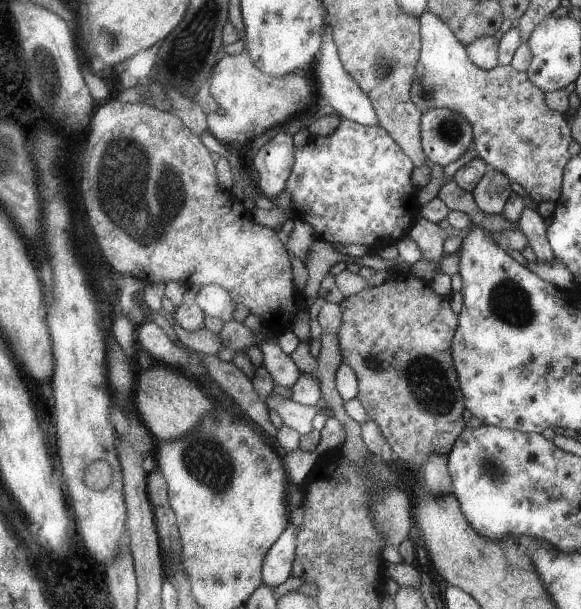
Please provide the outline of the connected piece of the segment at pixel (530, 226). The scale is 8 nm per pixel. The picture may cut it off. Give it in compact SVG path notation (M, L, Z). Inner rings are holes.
M524 208L520 212L518 218L518 227L524 232L524 236L528 238L528 244L532 246L532 250L536 253L539 262L554 262L554 254L546 236L546 224L544 218L538 210L534 208Z

